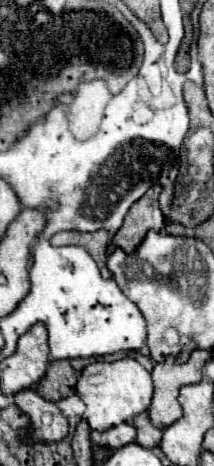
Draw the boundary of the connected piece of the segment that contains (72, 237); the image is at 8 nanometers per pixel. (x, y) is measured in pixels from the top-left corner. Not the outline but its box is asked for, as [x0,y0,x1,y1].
[49,230,111,278]

